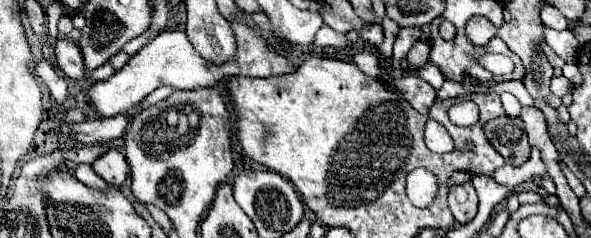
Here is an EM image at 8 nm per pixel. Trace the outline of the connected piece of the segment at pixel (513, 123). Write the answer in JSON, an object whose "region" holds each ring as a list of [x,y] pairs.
{"region":[[[496,118],[486,126],[486,136],[490,144],[504,156],[504,160],[512,166],[522,166],[530,158],[530,144],[524,130],[524,122],[520,118]]]}

